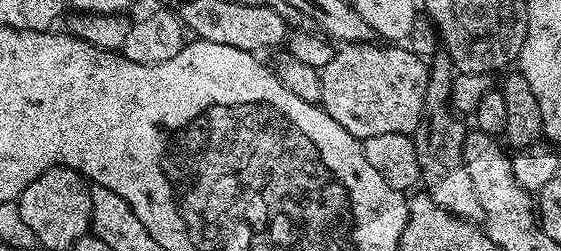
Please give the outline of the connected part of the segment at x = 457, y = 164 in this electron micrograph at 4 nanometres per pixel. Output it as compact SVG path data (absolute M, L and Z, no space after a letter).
M437 53L428 67L428 84L424 98L424 115L414 133L418 165L420 166L420 183L426 194L450 214L479 224L483 220L481 202L474 193L473 182L467 173L463 161L463 141L466 134L465 120L450 106L452 97L452 80L454 68L450 57Z

